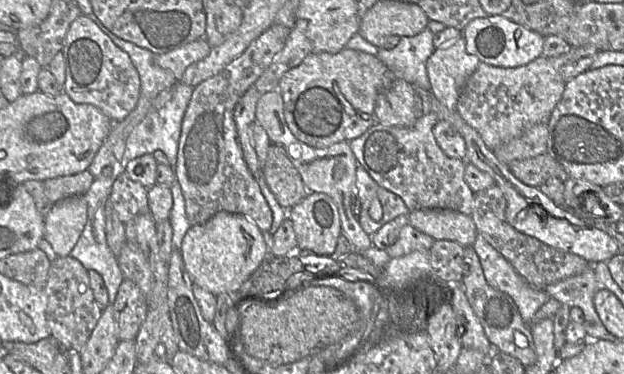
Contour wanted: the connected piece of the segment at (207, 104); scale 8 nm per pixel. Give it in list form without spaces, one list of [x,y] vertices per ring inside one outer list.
[[[273,23],[222,71],[193,88],[191,99],[182,120],[175,167],[176,181],[181,186],[185,201],[185,212],[191,226],[203,224],[217,212],[226,211],[244,215],[261,232],[269,231],[273,219],[272,211],[245,162],[234,120],[234,108],[243,94],[271,65],[275,56],[283,50],[290,32],[291,29]]]

